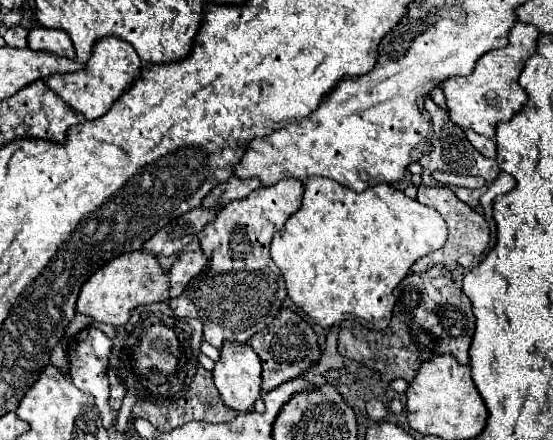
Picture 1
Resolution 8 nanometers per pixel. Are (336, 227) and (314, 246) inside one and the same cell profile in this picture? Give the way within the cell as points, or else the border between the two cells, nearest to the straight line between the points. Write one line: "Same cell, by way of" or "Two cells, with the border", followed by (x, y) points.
Same cell, by way of (323, 234)

